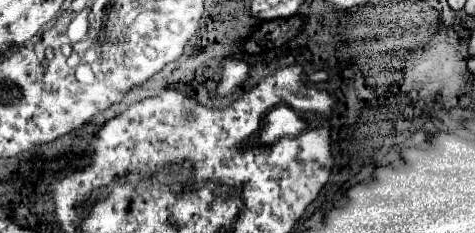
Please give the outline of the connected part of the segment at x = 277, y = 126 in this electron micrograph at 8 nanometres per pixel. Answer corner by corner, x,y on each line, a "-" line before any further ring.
285,108
285,112
269,112
265,118
265,128
261,130
261,142
269,144
283,136
295,136
305,128
305,122
295,116
295,110

